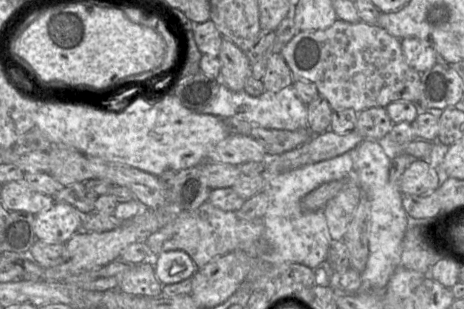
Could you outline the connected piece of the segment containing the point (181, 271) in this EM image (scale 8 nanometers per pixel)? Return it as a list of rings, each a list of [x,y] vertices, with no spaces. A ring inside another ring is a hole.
[[[166,251],[152,257],[152,266],[158,280],[163,284],[191,279],[198,267],[184,251]]]

